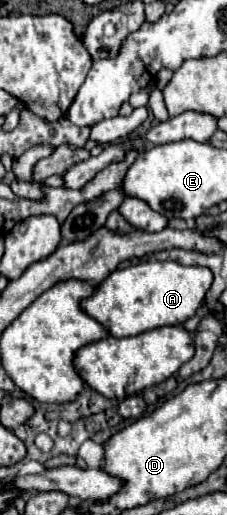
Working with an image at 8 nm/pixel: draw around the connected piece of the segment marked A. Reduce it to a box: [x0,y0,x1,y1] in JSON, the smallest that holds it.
[81,260,211,336]

